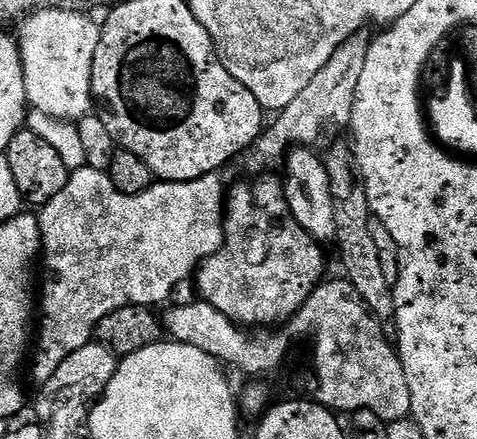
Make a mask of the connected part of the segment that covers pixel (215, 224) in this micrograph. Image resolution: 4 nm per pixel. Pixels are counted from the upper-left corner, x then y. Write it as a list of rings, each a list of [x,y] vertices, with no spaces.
[[[86,165],[80,170],[71,171],[66,180],[66,188],[54,196],[45,206],[39,207],[38,217],[40,219],[40,244],[42,247],[42,266],[44,262],[44,287],[38,290],[38,326],[40,322],[40,335],[34,338],[34,354],[36,350],[36,363],[32,366],[32,378],[36,384],[43,384],[58,372],[58,364],[66,360],[66,356],[71,356],[73,352],[78,352],[78,348],[87,346],[93,341],[96,333],[96,326],[110,312],[118,312],[118,308],[127,306],[147,306],[149,308],[159,307],[159,302],[167,303],[174,292],[174,284],[178,280],[186,280],[195,275],[200,263],[206,261],[210,256],[214,256],[222,248],[224,243],[224,211],[226,202],[226,185],[220,179],[219,173],[207,174],[198,180],[189,182],[162,182],[157,181],[146,192],[141,194],[123,194],[114,188],[114,184],[109,180],[105,171],[96,171]]]

